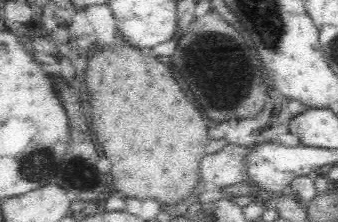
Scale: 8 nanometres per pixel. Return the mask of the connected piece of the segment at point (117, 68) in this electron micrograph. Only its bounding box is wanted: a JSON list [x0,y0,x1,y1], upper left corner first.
[84,30,208,204]

